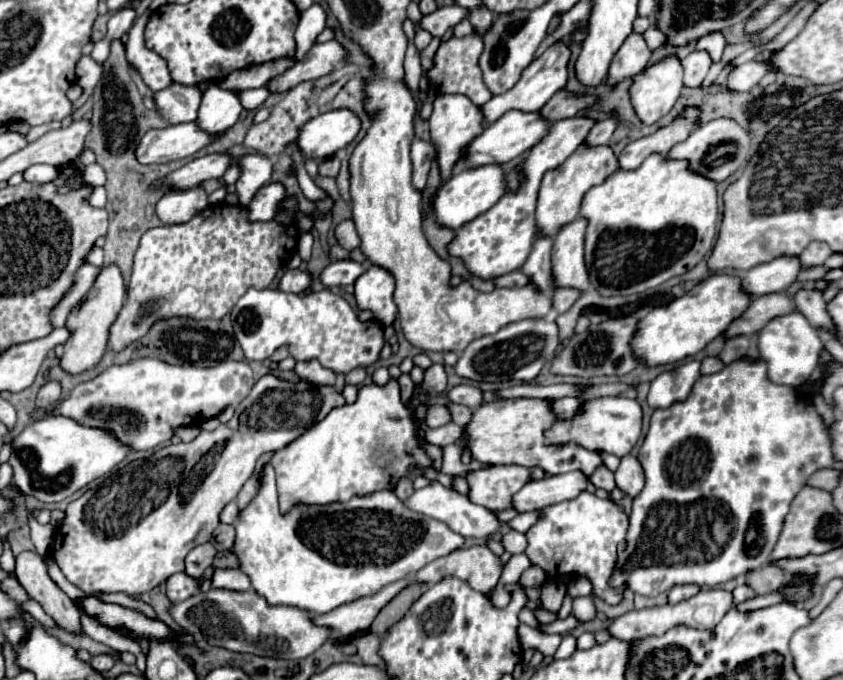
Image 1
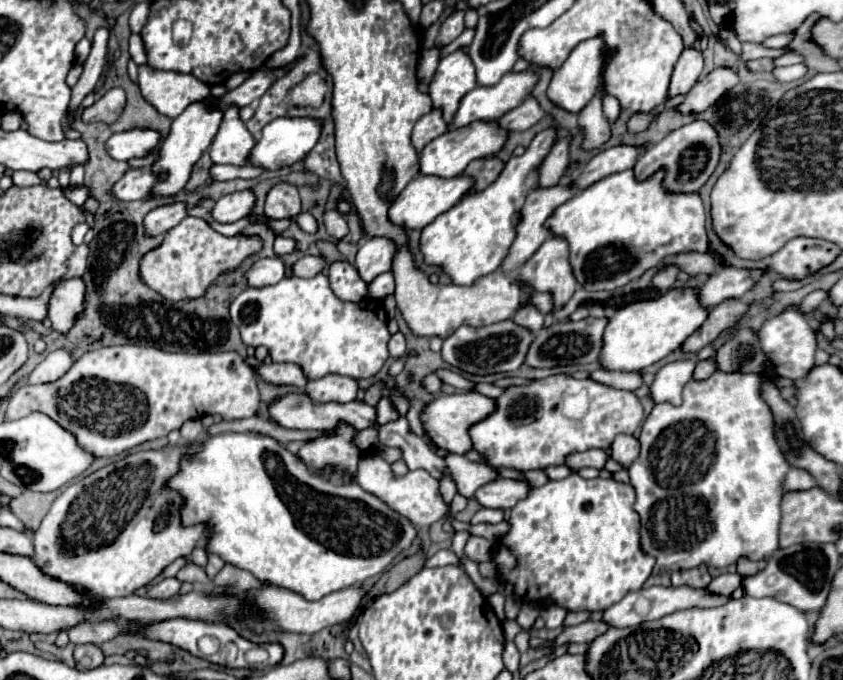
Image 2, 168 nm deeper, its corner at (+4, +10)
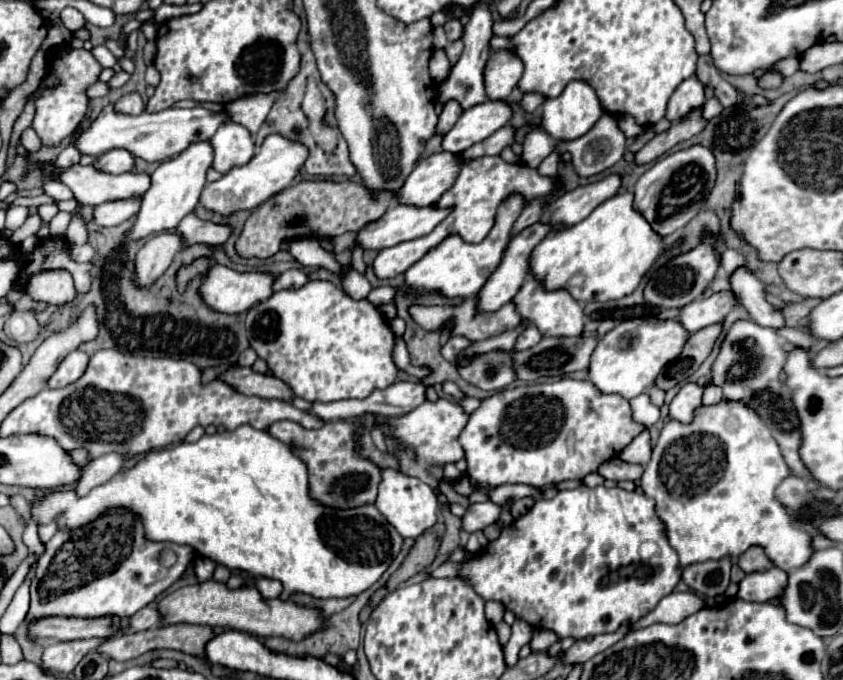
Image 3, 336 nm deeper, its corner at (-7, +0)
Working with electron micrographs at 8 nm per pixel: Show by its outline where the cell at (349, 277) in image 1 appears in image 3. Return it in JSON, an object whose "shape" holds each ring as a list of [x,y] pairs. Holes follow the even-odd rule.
{"shape":[[[286,270],[282,274],[278,274],[274,278],[274,286],[272,290],[278,292],[278,290],[284,290],[284,288],[302,288],[304,284],[308,284],[308,276],[304,274],[304,270]]]}

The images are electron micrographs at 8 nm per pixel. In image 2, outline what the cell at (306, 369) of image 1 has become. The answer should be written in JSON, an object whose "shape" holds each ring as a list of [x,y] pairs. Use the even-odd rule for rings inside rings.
{"shape":[[[291,362],[263,364],[259,368],[259,374],[271,384],[293,384],[297,388],[305,388],[309,382],[303,368],[299,368],[297,364],[291,364]]]}

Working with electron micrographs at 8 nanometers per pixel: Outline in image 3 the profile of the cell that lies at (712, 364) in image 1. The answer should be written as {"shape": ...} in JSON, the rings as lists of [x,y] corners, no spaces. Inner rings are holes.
{"shape":[[[708,384],[704,388],[704,404],[710,406],[710,404],[718,404],[718,402],[722,402],[722,388]]]}

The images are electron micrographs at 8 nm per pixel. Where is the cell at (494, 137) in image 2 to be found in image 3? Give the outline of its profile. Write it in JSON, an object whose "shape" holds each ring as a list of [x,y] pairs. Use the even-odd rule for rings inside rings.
{"shape":[[[438,152],[420,160],[398,194],[394,194],[394,200],[418,208],[434,204],[454,184],[462,164],[464,162],[450,152]]]}

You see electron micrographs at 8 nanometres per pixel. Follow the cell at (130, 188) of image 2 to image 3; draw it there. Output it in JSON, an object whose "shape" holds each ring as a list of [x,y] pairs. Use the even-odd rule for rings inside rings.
{"shape":[[[130,198],[130,200],[100,204],[92,210],[92,216],[98,226],[118,226],[124,220],[136,216],[138,210],[140,210],[140,198]]]}

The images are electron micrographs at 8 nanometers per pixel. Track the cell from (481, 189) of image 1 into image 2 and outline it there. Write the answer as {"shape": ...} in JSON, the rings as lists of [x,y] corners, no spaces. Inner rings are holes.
{"shape":[[[459,174],[451,180],[439,180],[439,176],[417,176],[407,184],[407,188],[395,198],[395,202],[389,208],[389,218],[395,224],[403,224],[407,230],[411,228],[425,228],[435,220],[435,216],[441,216],[443,212],[451,210],[455,204],[459,204],[473,188],[473,178]]]}

